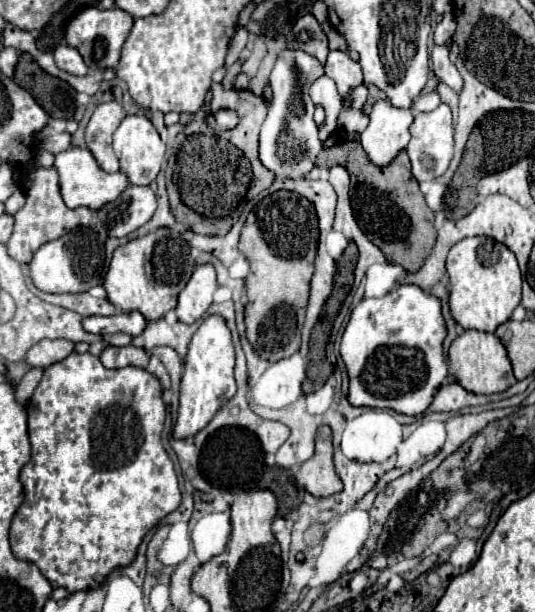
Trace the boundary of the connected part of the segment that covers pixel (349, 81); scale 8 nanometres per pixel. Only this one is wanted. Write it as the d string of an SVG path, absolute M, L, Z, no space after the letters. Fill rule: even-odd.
M329 51L327 63L325 63L325 75L335 81L343 107L351 107L349 105L351 91L363 83L361 65L353 61L347 51Z

